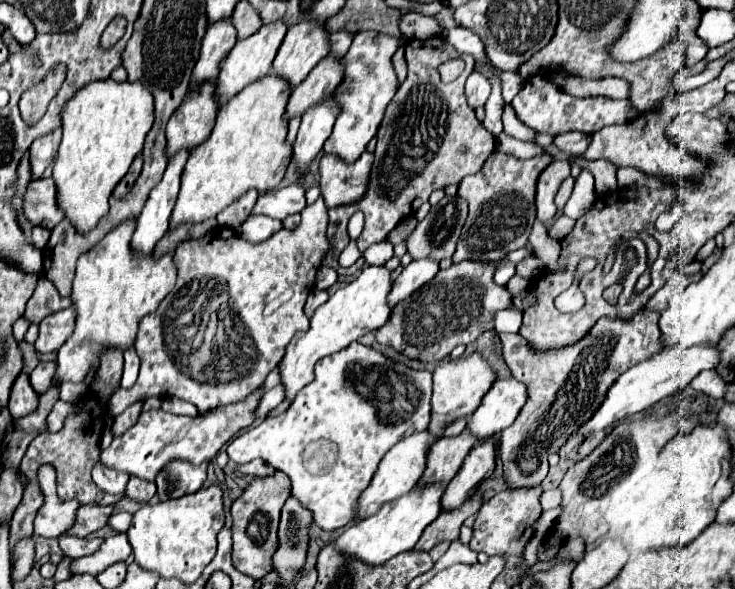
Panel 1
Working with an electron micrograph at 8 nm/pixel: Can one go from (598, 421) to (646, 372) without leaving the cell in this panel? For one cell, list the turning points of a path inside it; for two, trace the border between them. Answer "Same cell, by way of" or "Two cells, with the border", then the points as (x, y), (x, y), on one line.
Same cell, by way of (623, 395)

